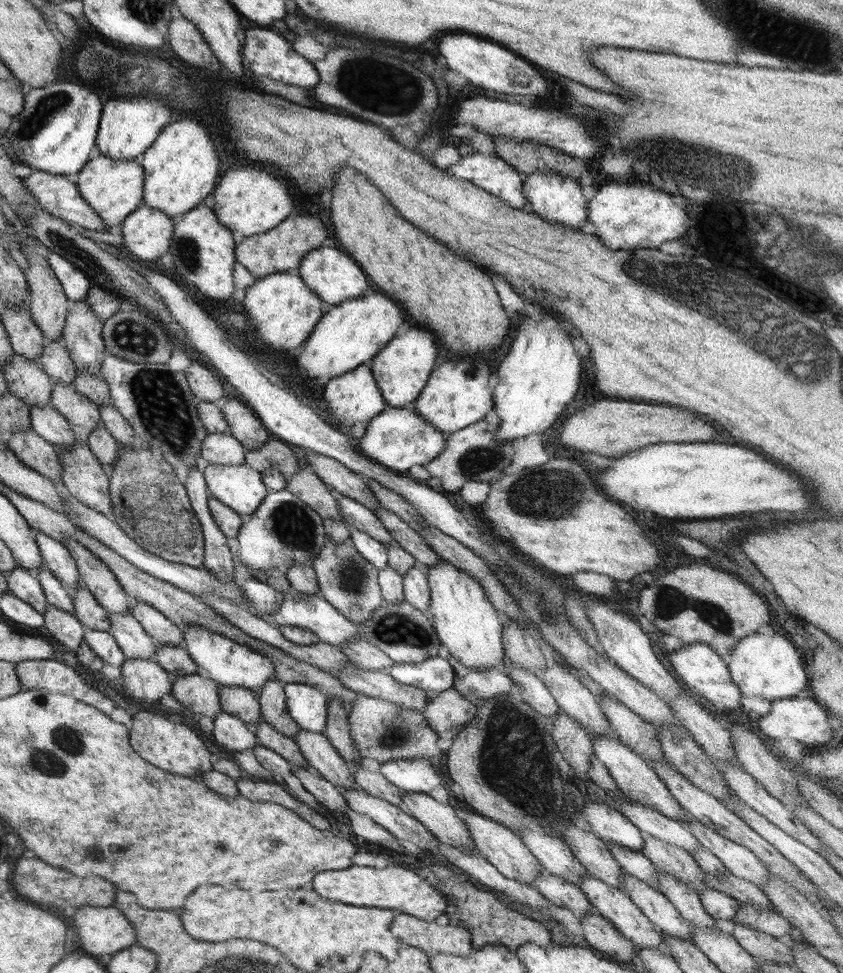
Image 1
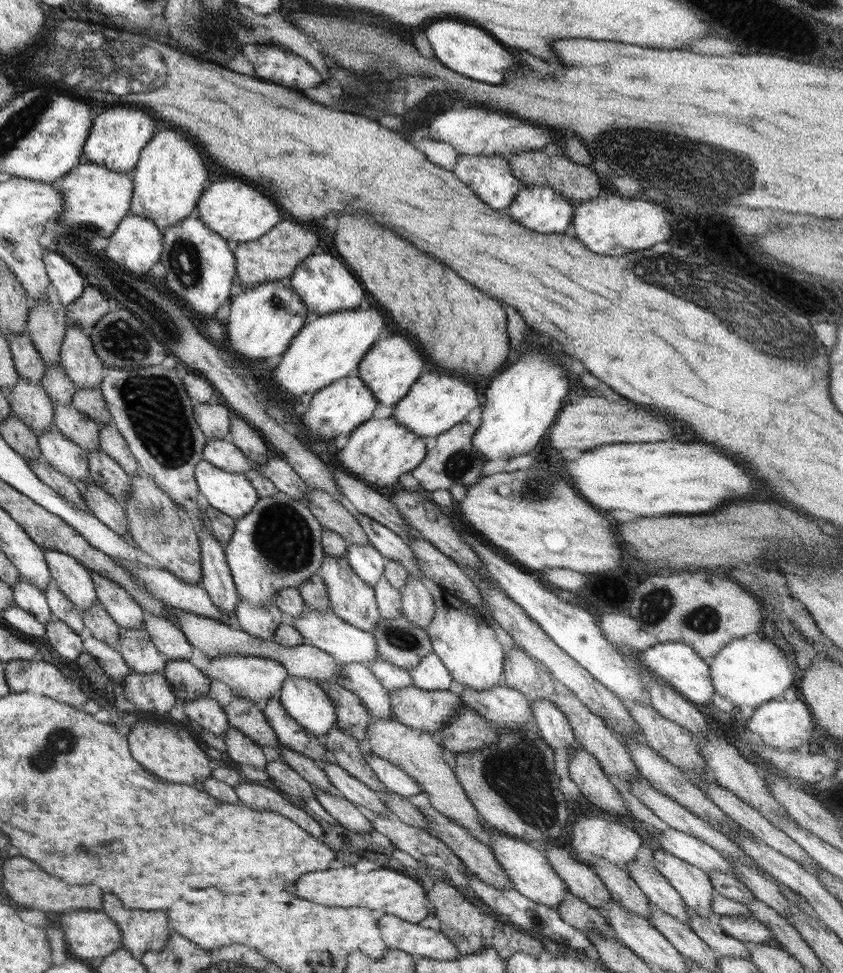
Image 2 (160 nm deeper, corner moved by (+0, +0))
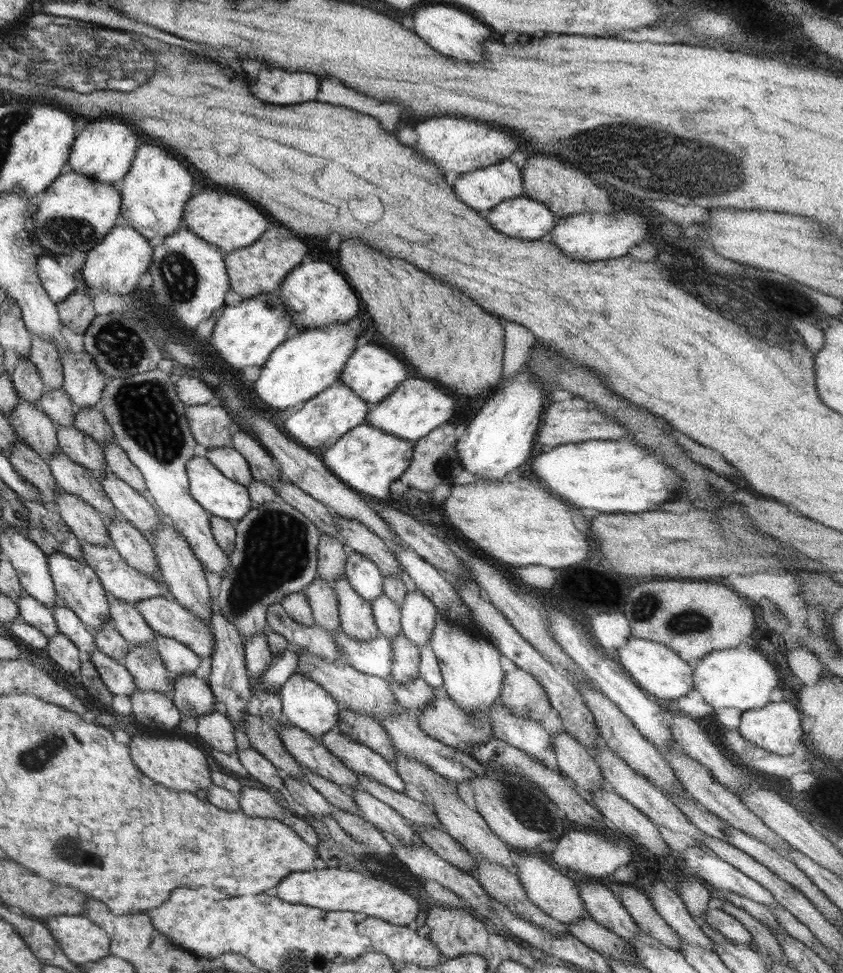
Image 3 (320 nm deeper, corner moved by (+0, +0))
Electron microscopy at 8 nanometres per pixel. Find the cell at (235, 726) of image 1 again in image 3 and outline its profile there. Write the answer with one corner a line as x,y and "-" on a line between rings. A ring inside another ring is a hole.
252,746
250,749
237,749
237,753
240,762
254,779
259,780
266,786
272,786
272,788
285,791
283,773
263,754
260,754

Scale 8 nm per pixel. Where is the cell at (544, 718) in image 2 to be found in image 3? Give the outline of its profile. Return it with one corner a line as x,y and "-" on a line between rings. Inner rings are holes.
566,731
550,735
550,739
559,770
576,784
576,792
600,812
594,802
593,792
599,786
606,785
606,780
594,756

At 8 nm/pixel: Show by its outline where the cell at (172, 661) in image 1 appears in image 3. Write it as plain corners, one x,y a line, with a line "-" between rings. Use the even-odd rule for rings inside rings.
179,674
176,676
173,689
167,697
177,706
182,715
197,718
215,710
215,696
209,684
194,675

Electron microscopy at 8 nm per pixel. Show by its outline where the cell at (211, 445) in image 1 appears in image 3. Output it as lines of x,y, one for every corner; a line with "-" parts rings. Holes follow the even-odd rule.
232,446
208,449
205,458
228,479
246,487
253,482
248,462

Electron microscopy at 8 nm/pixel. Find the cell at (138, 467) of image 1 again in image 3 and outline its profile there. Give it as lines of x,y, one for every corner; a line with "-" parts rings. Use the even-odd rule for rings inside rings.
158,515
158,518
161,519
161,522
153,530
155,543
152,544
152,550
157,558
160,578
168,586
169,592
174,596
174,600
180,603
180,606
183,606
196,618
210,621
214,600
210,597
210,588
202,563
194,556
186,539
173,527
172,519
166,515

